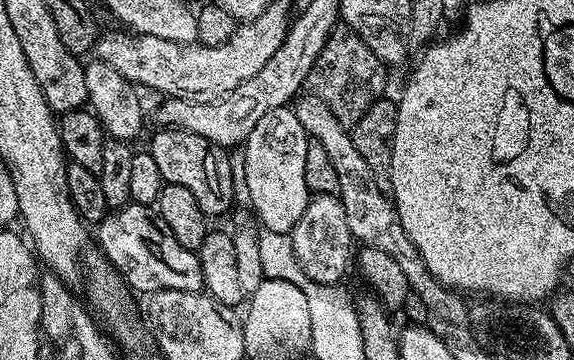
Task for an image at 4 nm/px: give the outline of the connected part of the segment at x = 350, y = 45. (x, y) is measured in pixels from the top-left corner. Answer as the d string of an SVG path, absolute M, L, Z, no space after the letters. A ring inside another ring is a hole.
M337 27L326 39L326 47L318 55L312 68L310 89L330 107L334 119L351 127L366 115L375 101L385 96L389 66L372 50L371 44L361 34L347 27Z

